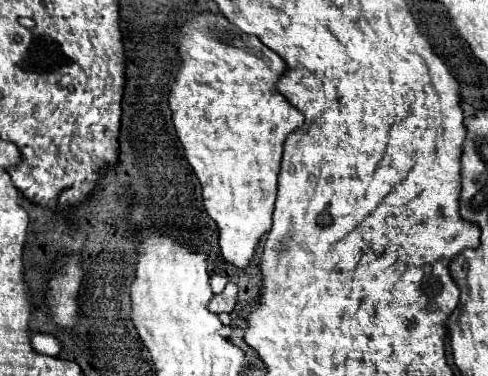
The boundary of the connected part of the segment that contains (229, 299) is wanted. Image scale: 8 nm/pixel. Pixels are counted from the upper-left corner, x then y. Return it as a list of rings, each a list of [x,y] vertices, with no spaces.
[[[228,282],[224,292],[222,294],[216,294],[210,302],[208,302],[208,310],[214,312],[214,314],[220,314],[220,312],[232,312],[234,304],[236,304],[236,294],[238,294],[238,288],[234,282]]]

